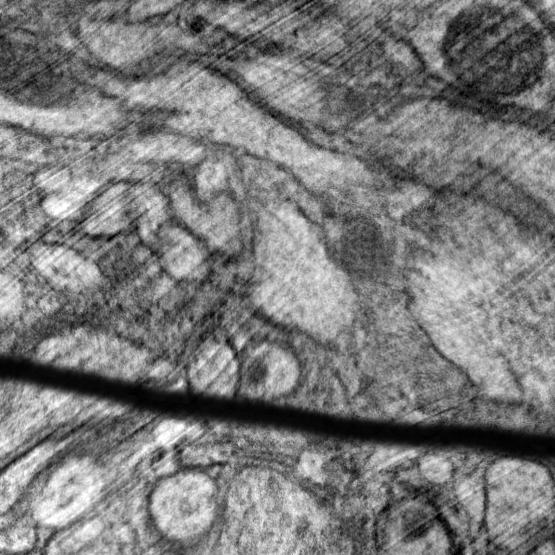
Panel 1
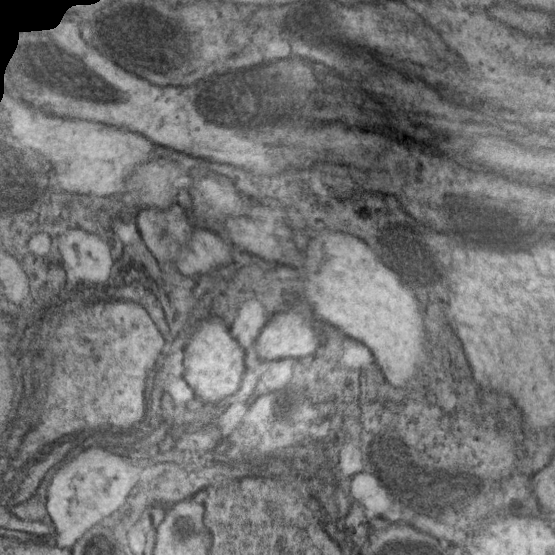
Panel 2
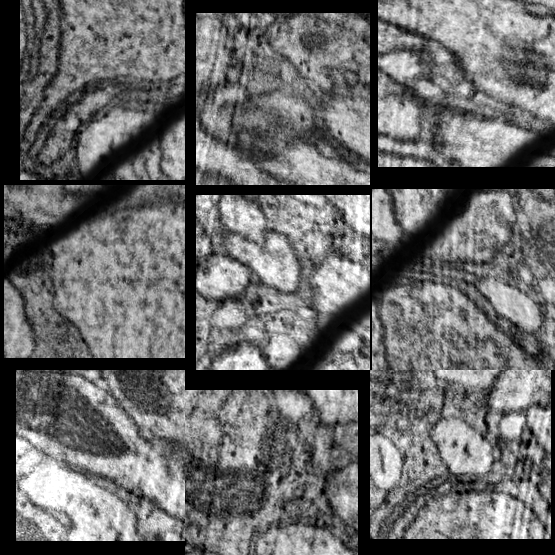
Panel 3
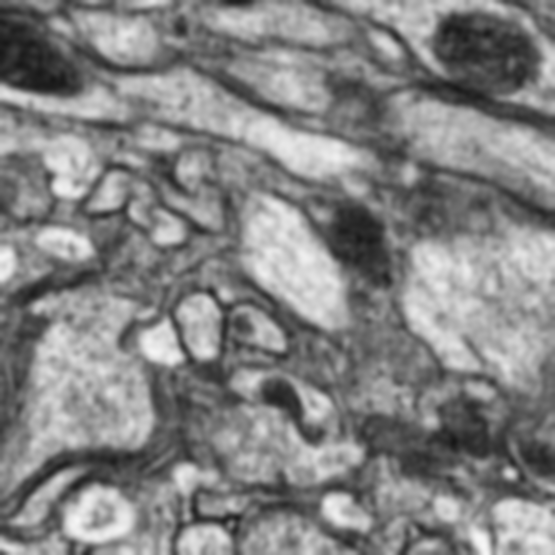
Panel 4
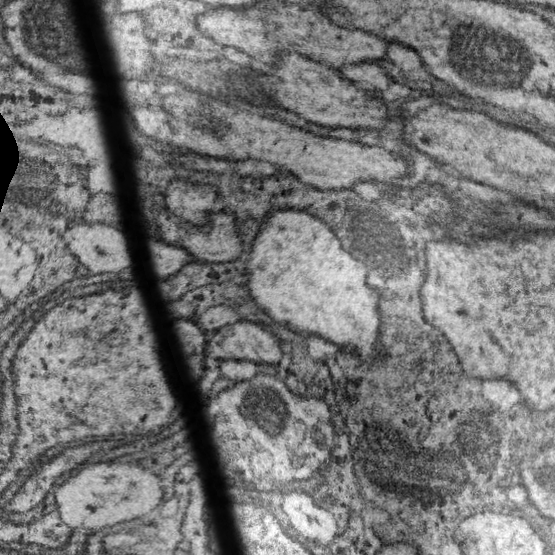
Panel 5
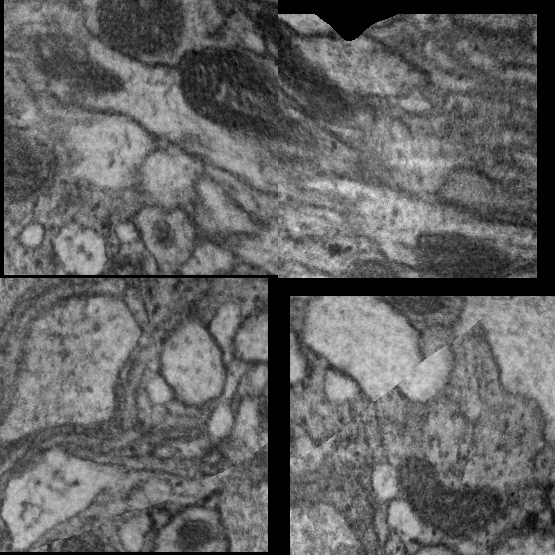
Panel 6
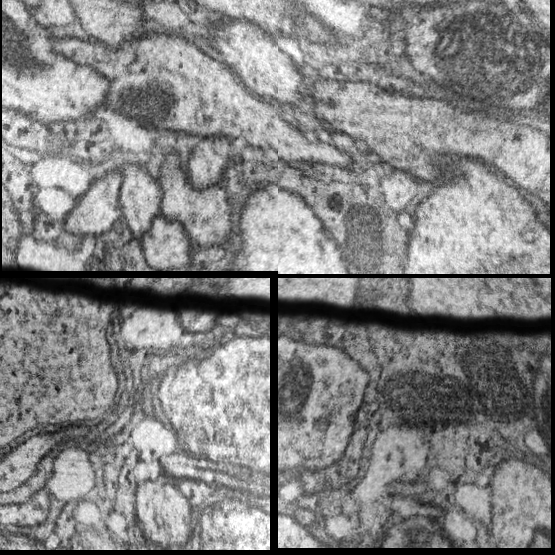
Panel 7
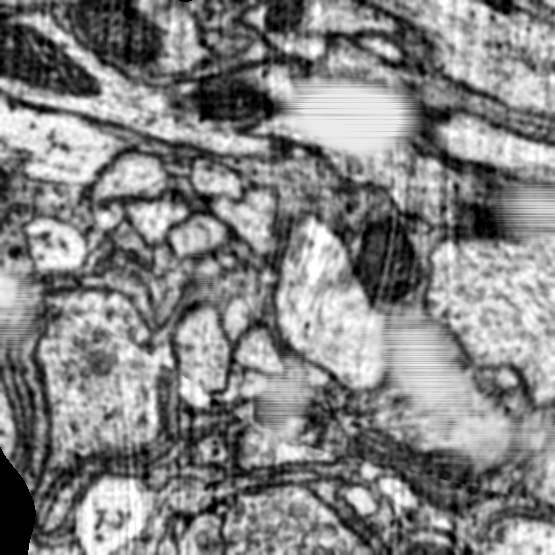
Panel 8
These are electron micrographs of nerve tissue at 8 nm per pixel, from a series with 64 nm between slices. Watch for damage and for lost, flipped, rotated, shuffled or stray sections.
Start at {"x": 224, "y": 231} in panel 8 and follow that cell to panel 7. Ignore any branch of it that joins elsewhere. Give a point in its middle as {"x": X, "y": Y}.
{"x": 165, "y": 245}

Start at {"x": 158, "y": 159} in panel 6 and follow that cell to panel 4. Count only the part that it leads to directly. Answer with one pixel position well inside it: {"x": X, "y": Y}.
{"x": 111, "y": 195}

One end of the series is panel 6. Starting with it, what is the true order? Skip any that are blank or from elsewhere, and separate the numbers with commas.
6, 2, 8, 3, 5, 4, 1, 7

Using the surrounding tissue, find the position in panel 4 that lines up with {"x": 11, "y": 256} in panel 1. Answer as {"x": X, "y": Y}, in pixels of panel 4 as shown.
{"x": 12, "y": 232}

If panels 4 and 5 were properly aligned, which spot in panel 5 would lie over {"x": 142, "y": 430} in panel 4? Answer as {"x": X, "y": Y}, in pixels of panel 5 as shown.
{"x": 152, "y": 414}

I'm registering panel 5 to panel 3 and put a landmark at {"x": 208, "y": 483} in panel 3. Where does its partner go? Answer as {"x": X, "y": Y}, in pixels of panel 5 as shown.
{"x": 410, "y": 476}

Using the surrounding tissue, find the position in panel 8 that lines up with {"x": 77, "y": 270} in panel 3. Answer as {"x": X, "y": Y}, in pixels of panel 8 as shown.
{"x": 451, "y": 277}

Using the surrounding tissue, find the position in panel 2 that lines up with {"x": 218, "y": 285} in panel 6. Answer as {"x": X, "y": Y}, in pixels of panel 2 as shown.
{"x": 237, "y": 282}

